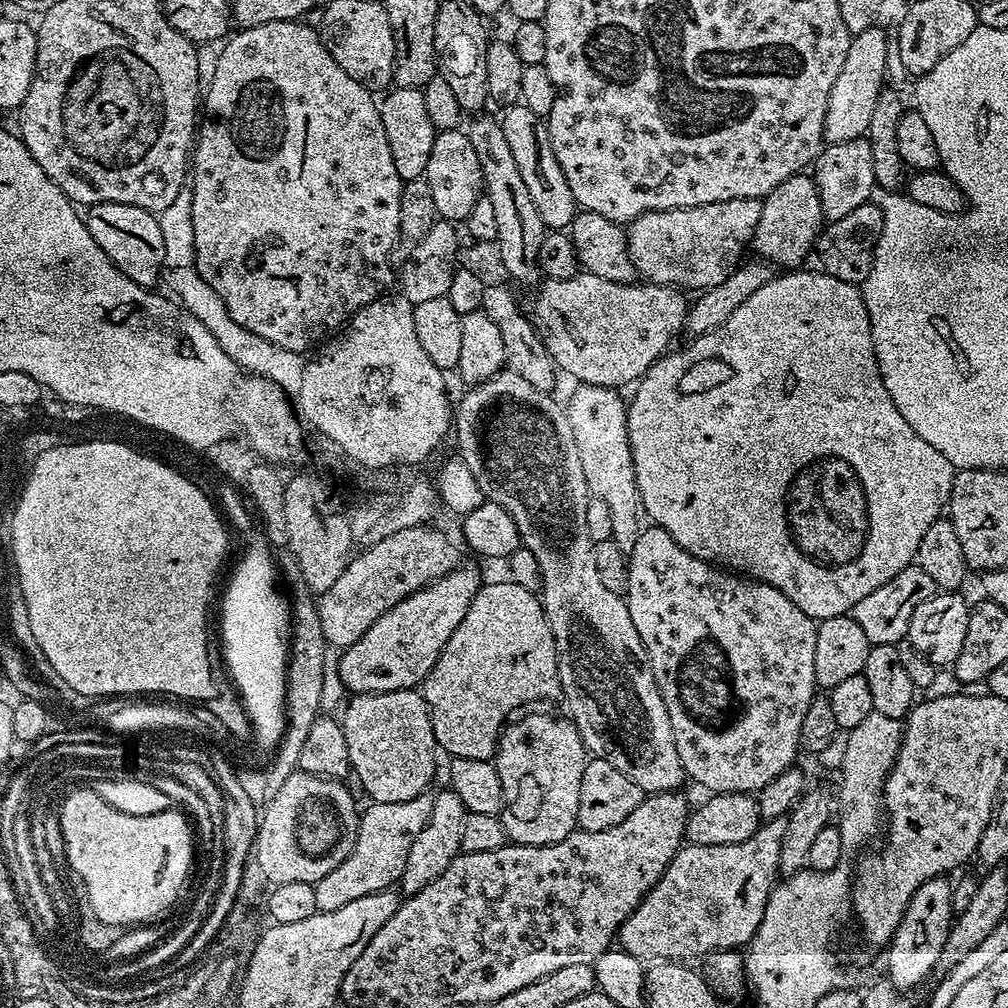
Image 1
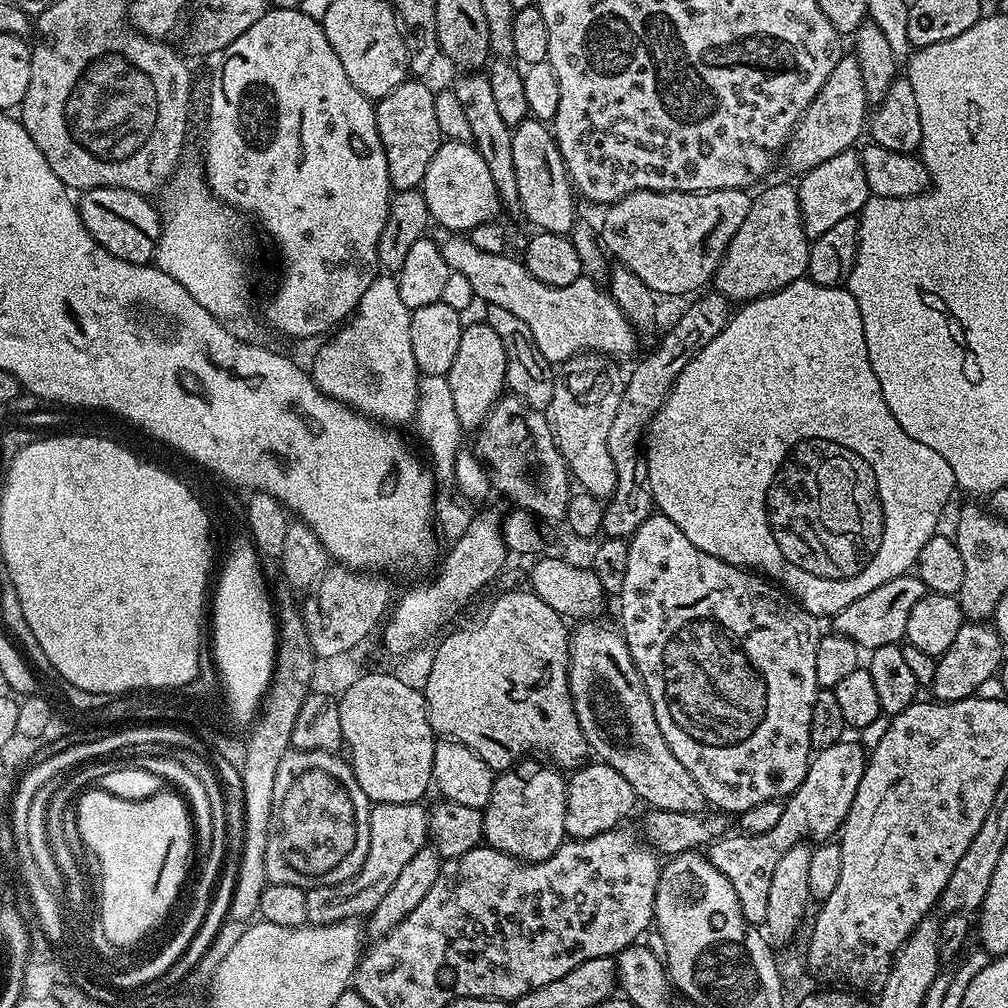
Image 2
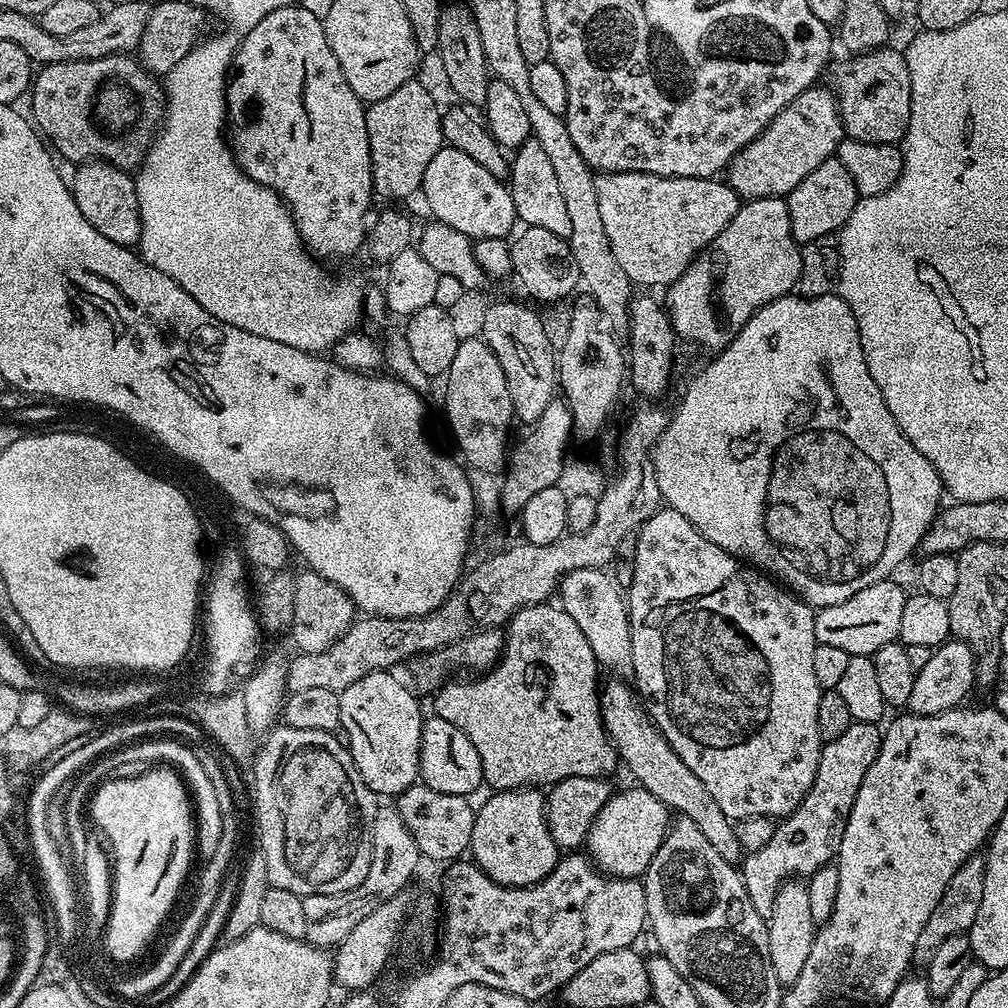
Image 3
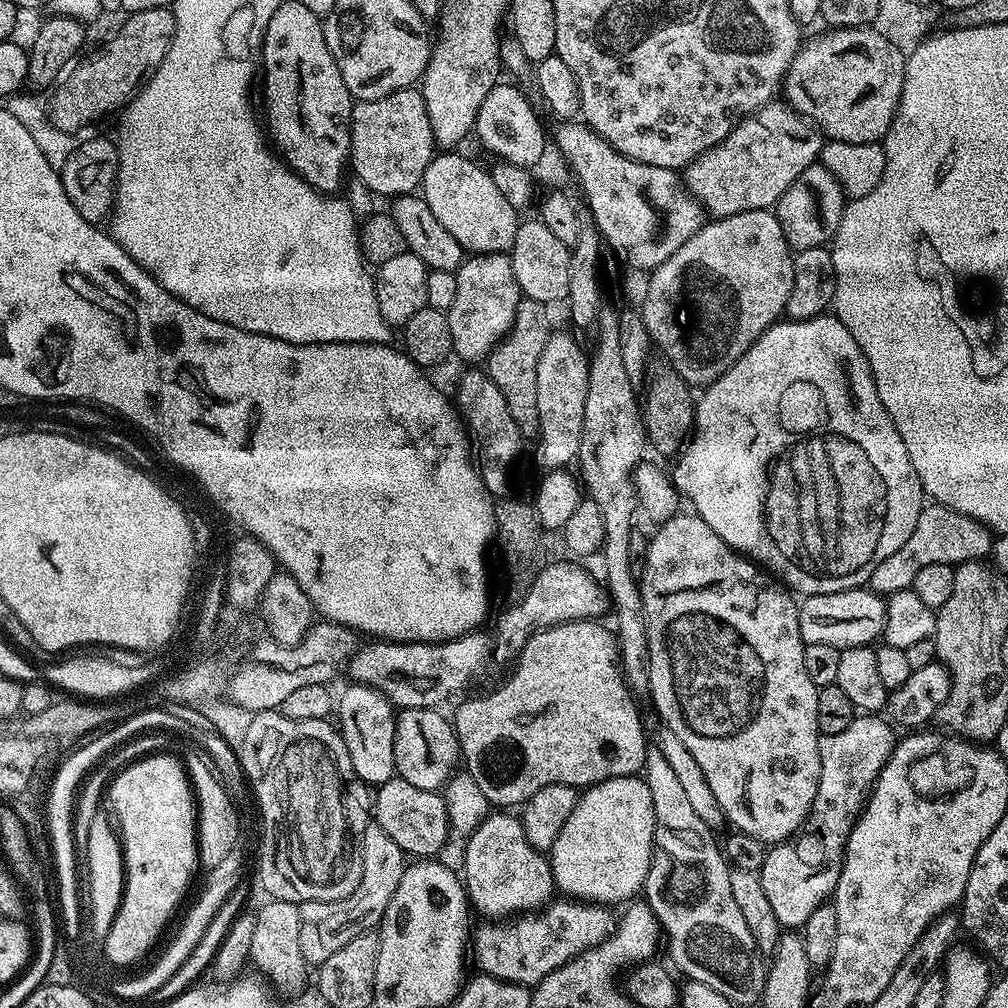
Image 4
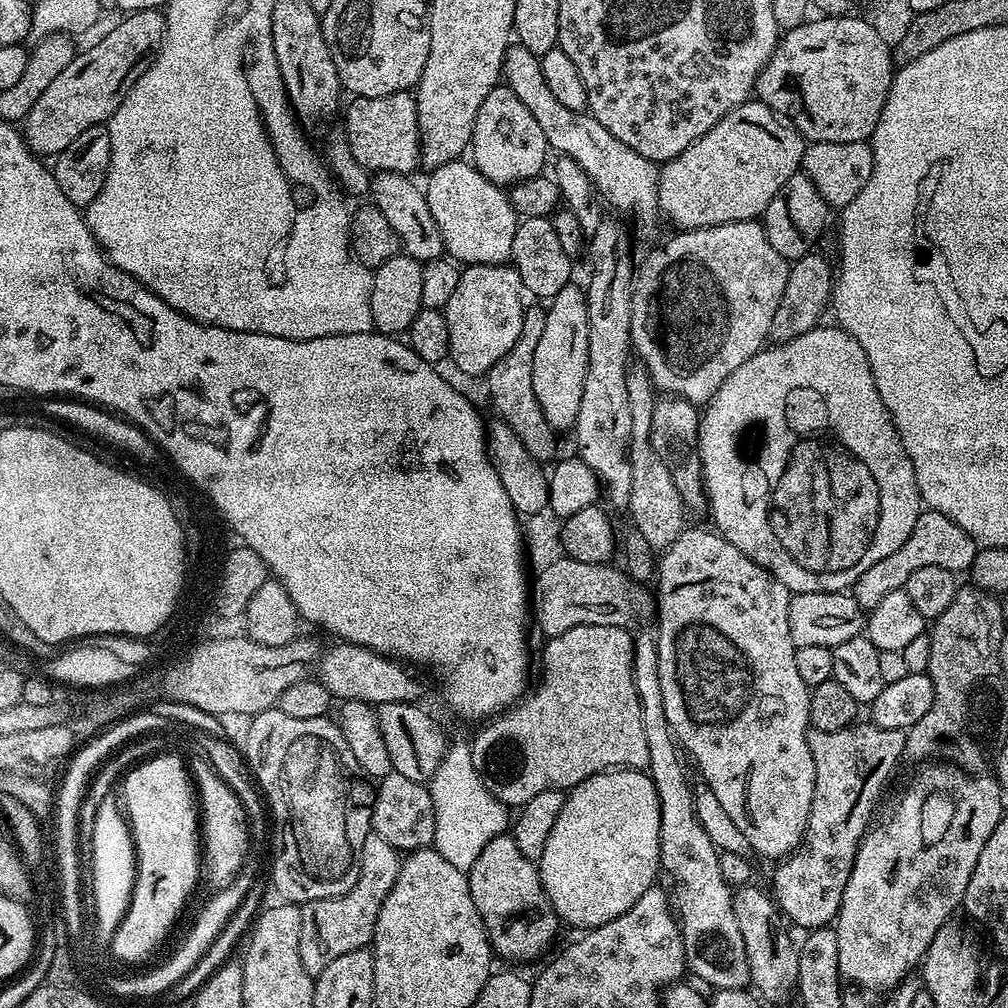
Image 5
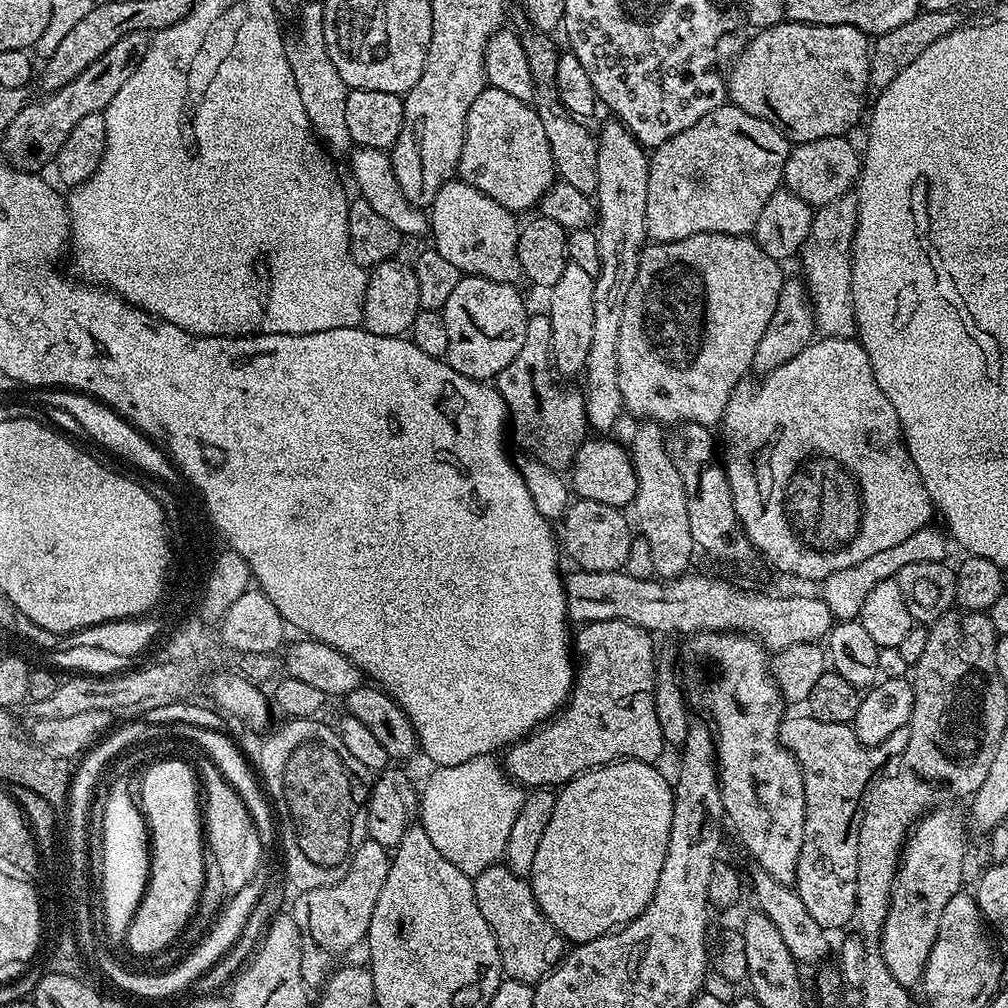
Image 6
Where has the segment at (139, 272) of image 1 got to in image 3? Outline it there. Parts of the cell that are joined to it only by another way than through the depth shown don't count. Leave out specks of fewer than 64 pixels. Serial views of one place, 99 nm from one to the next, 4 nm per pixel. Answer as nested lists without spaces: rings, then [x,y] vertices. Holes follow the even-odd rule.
[[[89,160],[77,167],[70,187],[74,202],[78,202],[78,210],[82,210],[82,218],[86,218],[86,222],[90,222],[90,226],[94,226],[102,238],[110,238],[110,242],[125,246],[139,245],[142,222],[136,182],[125,169],[105,160]]]

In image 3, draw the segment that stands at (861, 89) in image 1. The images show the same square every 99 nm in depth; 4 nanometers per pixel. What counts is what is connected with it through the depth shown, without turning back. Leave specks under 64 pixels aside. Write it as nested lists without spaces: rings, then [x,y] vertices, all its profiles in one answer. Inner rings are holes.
[[[821,86],[807,88],[790,106],[782,109],[773,120],[758,134],[758,138],[747,144],[736,156],[735,160],[726,169],[726,183],[735,190],[741,201],[747,202],[758,198],[770,198],[771,196],[787,197],[789,192],[810,174],[810,170],[818,170],[822,162],[833,159],[836,148],[841,140],[845,139],[844,124],[840,120],[840,107],[836,105],[836,97]]]

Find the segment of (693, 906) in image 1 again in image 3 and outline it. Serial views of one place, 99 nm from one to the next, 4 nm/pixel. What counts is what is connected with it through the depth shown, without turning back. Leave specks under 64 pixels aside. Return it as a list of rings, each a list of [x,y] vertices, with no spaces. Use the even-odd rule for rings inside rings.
[[[818,762],[818,774],[809,790],[812,796],[806,794],[806,798],[812,800],[812,804],[816,804],[816,816],[820,816],[820,820],[816,820],[816,816],[812,816],[812,812],[808,812],[808,808],[812,808],[812,804],[805,804],[802,801],[797,806],[800,812],[794,809],[790,815],[783,817],[775,825],[773,837],[770,838],[770,842],[766,843],[766,846],[757,852],[747,853],[743,857],[744,885],[750,894],[750,902],[754,906],[754,910],[758,910],[760,916],[765,918],[771,916],[776,891],[780,889],[785,877],[812,877],[819,868],[831,865],[837,859],[842,834],[846,830],[846,822],[850,818],[851,808],[848,807],[848,804],[853,807],[854,798],[858,798],[856,784],[848,784],[848,780],[844,780],[844,776],[848,776],[848,780],[852,780],[852,776],[856,776],[856,772],[840,772],[840,768],[828,768],[828,772],[824,772],[824,764]],[[824,776],[828,776],[828,788],[824,788]],[[840,780],[844,780],[844,784],[840,784]],[[816,788],[824,788],[824,792],[832,792],[832,796],[816,796]],[[840,788],[852,788],[852,792],[840,792]],[[836,808],[840,808],[840,812],[836,812]],[[804,816],[812,816],[812,820],[804,820]],[[800,824],[804,824],[804,828],[800,828]],[[804,832],[812,832],[812,844],[800,844],[800,840],[804,840]]]

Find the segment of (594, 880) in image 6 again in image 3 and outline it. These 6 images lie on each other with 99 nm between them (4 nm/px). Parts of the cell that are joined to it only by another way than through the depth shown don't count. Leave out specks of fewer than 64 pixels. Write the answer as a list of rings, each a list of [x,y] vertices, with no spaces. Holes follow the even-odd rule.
[[[631,787],[625,792],[617,791],[606,806],[602,806],[598,818],[594,818],[590,826],[586,841],[586,852],[592,863],[605,876],[621,876],[623,880],[643,877],[658,846],[662,846],[670,823],[670,809],[661,800],[654,798],[654,794],[645,788]]]

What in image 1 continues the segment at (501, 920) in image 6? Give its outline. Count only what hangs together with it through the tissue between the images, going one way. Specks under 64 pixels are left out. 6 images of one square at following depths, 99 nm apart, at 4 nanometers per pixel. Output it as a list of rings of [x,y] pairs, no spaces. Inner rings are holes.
[[[532,712],[521,720],[513,719],[504,725],[496,745],[494,763],[500,785],[504,791],[504,806],[500,809],[500,821],[504,835],[513,844],[546,846],[562,842],[578,825],[578,794],[582,790],[582,774],[586,770],[590,753],[572,720],[559,720],[548,712]]]

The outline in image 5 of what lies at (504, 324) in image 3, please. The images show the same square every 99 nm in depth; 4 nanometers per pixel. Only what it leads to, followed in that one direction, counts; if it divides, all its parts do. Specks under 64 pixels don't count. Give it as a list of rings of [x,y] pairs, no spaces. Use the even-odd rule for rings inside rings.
[[[525,307],[522,334],[518,334],[518,342],[496,363],[486,374],[488,380],[488,396],[496,407],[495,415],[507,423],[514,434],[521,439],[522,445],[539,462],[547,462],[557,455],[557,433],[546,422],[542,414],[542,406],[538,406],[538,398],[534,398],[532,385],[532,363],[534,362],[534,349],[538,346],[538,338],[542,338],[542,329],[546,327],[546,311],[543,307]]]

